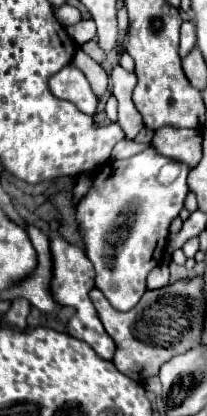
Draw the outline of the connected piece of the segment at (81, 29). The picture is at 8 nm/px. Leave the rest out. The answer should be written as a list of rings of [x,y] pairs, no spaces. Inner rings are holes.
[[[81,20],[79,24],[67,28],[67,32],[71,34],[71,38],[73,38],[79,46],[85,44],[89,38],[95,36],[95,32],[91,32],[91,30],[95,30],[95,26],[93,26],[93,22],[91,22],[91,24],[89,24],[89,22],[91,22],[91,20]]]

